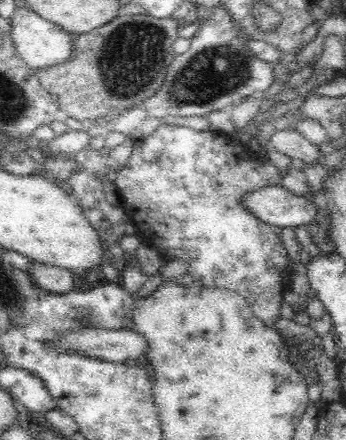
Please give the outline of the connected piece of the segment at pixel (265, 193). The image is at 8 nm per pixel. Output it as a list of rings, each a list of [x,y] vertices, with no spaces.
[[[270,185],[248,193],[239,205],[259,221],[280,229],[309,225],[319,207],[282,186]]]

